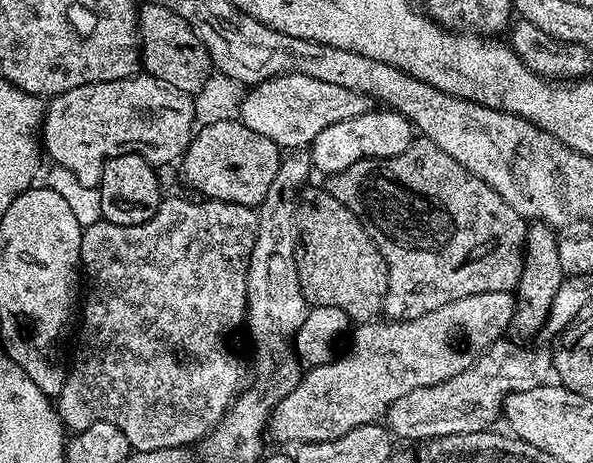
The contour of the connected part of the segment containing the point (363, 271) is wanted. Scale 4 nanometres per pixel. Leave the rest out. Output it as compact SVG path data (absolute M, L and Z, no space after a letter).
M311 186L301 196L298 205L300 228L298 276L306 302L316 307L332 305L336 309L344 309L346 316L358 325L377 320L383 314L382 302L388 289L388 265L380 249L376 249L372 237L368 237L361 221L347 207L340 205L340 201L336 201L336 197L332 197L329 191L321 186L313 187Z

